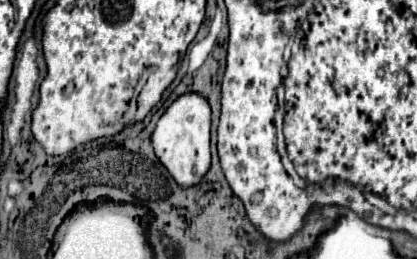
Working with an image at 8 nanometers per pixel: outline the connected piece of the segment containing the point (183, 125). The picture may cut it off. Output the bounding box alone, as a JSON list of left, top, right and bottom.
[152,94,210,188]

